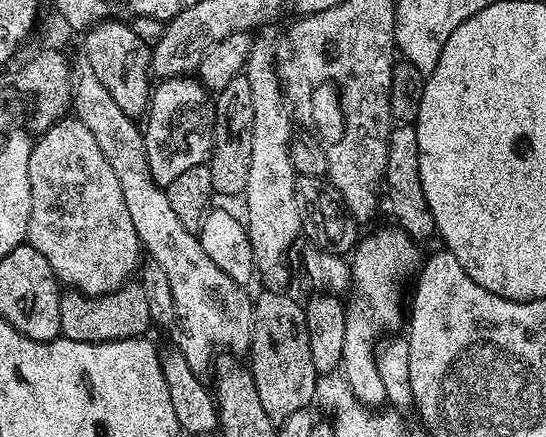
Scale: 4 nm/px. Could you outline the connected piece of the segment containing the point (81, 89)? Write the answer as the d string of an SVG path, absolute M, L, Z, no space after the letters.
M78 61L72 64L71 82L75 118L91 129L103 157L107 157L107 165L115 169L119 189L123 189L123 201L127 201L127 213L131 213L141 246L158 261L171 283L175 323L177 327L181 326L181 336L176 346L183 357L187 357L187 365L191 365L195 374L208 376L218 349L239 353L237 351L248 352L252 348L254 300L251 295L249 299L245 292L248 290L242 284L227 277L227 273L223 273L223 269L219 269L219 265L215 265L215 261L203 253L200 238L186 229L179 217L175 217L168 190L160 187L149 172L145 136L138 120L119 109L115 97L103 89L89 63Z

